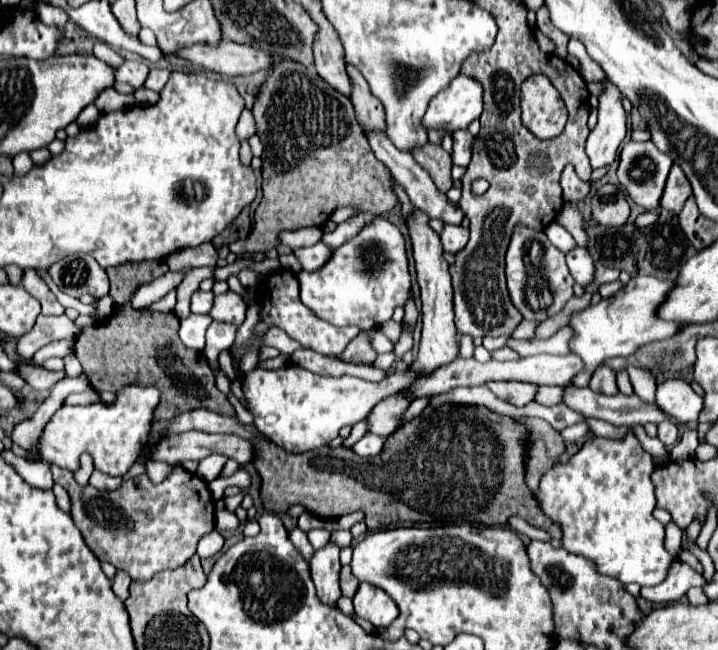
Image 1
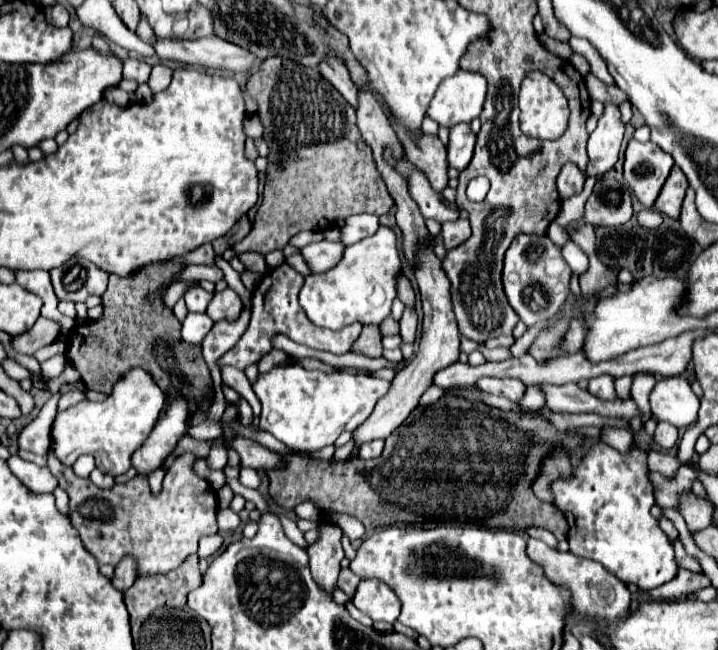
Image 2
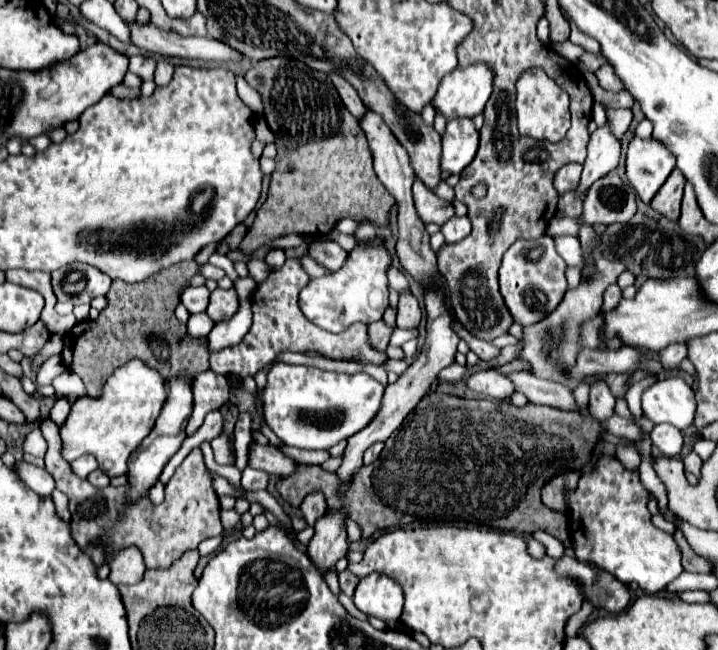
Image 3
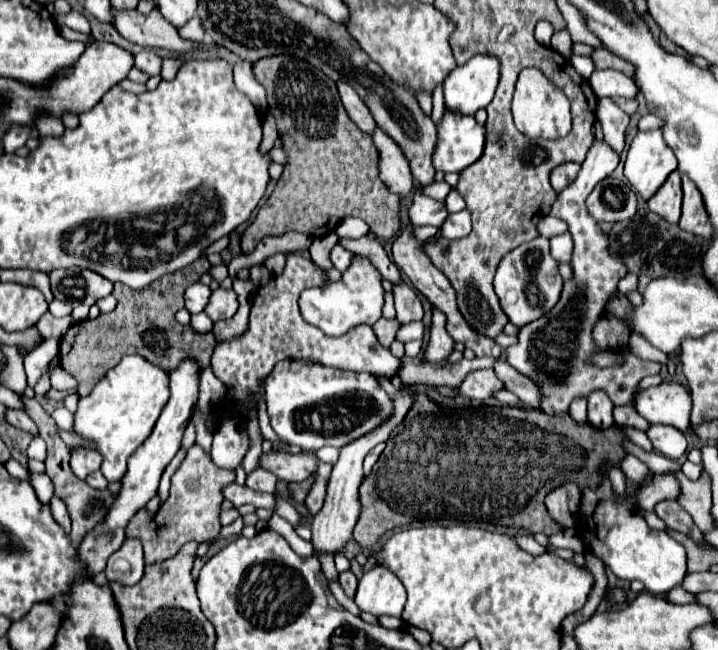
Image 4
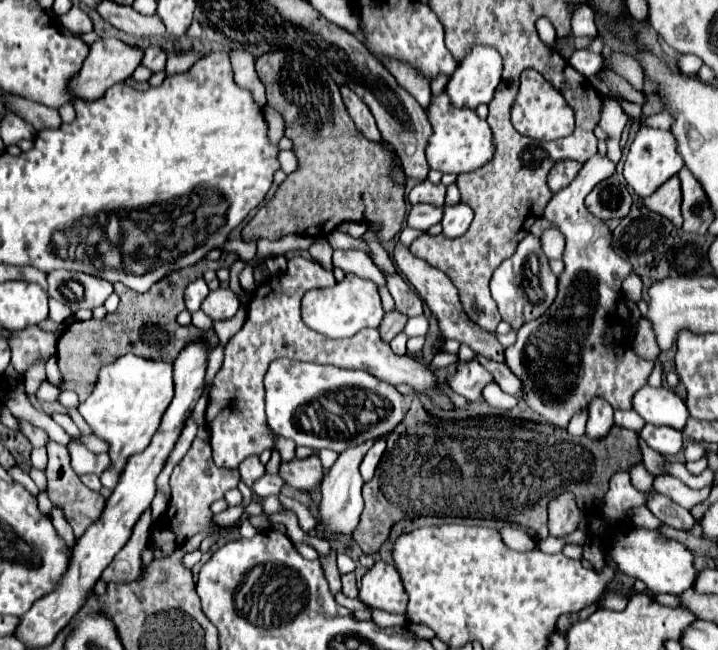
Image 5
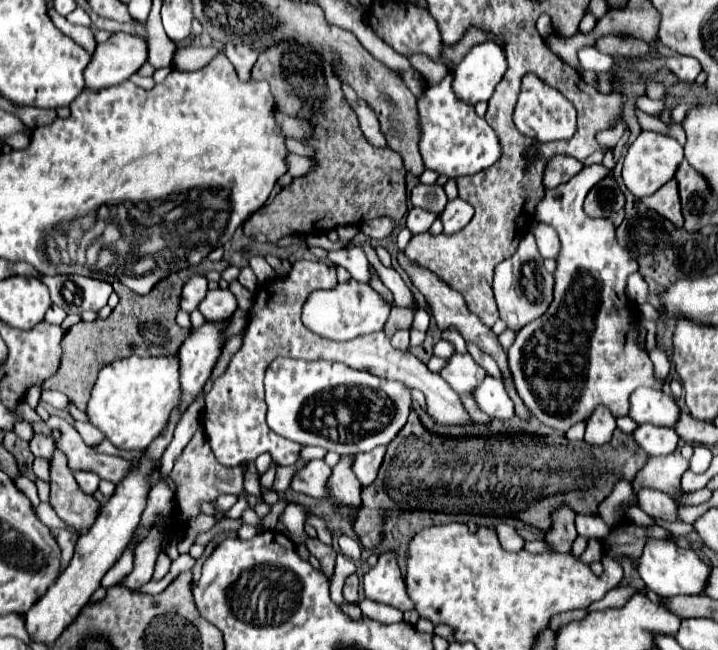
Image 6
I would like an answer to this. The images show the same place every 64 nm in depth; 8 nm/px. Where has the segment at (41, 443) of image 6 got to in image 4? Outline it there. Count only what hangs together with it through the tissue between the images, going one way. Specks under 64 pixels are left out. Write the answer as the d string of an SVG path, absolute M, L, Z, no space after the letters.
M6 408L6 414L4 414L4 418L6 418L6 422L8 424L12 424L12 426L16 426L16 428L20 428L20 430L26 430L26 432L30 432L30 434L38 434L38 428L36 428L36 424L30 420L30 416L26 414L26 412L22 412L22 410L14 410L14 408Z

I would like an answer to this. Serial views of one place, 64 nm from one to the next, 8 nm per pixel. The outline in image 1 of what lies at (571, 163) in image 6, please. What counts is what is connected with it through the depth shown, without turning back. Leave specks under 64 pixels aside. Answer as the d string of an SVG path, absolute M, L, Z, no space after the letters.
M566 166L564 172L562 172L562 180L560 180L560 186L562 186L562 194L564 194L564 200L576 204L576 202L582 202L588 192L590 192L590 184L588 182L582 182L576 172L574 172L574 166Z

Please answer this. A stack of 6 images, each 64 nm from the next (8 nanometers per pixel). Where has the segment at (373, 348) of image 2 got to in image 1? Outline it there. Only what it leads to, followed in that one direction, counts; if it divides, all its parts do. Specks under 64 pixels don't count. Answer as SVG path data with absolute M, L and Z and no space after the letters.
M360 332L350 344L348 348L342 352L340 356L344 362L352 362L352 364L364 364L370 366L376 360L376 352L370 348L368 336L364 332Z

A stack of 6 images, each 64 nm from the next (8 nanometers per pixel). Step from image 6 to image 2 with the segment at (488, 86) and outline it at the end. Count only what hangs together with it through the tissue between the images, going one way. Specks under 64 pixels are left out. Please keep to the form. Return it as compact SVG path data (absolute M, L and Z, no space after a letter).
M460 70L440 84L434 94L426 116L438 122L438 126L452 128L456 124L468 124L480 116L486 96L486 80L476 72Z

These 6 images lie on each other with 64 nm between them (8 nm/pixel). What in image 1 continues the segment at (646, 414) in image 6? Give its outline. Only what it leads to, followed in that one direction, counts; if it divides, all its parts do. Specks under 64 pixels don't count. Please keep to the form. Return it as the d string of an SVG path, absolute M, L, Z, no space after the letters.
M664 380L658 384L656 390L656 404L660 410L668 412L676 420L682 420L682 424L696 422L698 414L702 410L702 396L698 396L690 384L684 380Z

